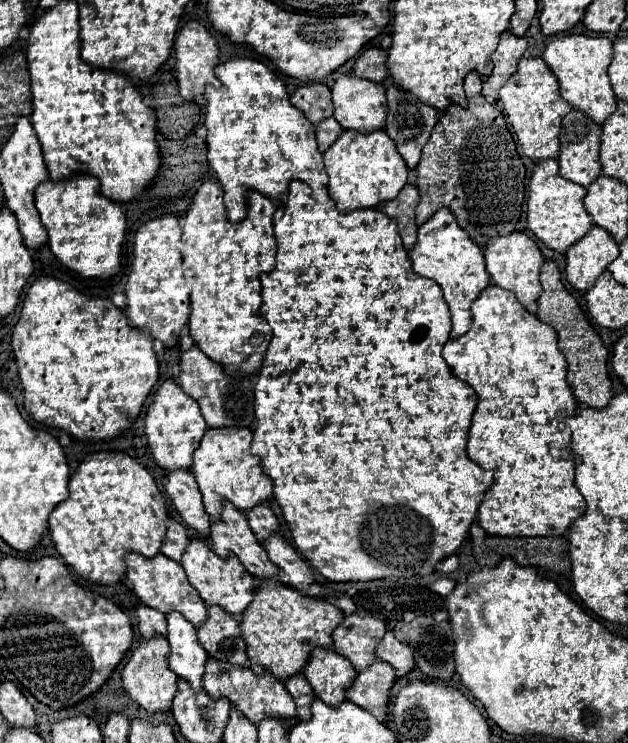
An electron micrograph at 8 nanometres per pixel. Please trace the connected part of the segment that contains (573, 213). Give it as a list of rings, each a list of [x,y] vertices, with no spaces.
[[[546,159],[540,161],[534,169],[534,175],[530,179],[530,195],[528,195],[528,229],[550,249],[558,253],[566,253],[568,247],[572,247],[576,241],[580,241],[592,223],[592,217],[584,209],[584,197],[586,189],[580,185],[572,185],[564,177],[560,177],[558,161]]]

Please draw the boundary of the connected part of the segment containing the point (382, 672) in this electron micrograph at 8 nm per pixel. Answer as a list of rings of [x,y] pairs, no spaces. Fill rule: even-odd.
[[[378,659],[376,663],[372,663],[372,667],[356,675],[354,685],[346,693],[346,699],[370,711],[382,723],[388,723],[390,689],[394,683],[396,683],[396,671],[388,663]]]

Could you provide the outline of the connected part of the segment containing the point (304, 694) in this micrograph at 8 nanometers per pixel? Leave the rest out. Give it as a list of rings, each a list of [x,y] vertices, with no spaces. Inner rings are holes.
[[[302,673],[294,675],[292,679],[286,679],[286,689],[288,693],[292,695],[294,703],[296,703],[296,713],[298,713],[298,719],[300,721],[308,721],[312,717],[312,711],[310,711],[310,705],[314,701],[314,691],[310,687],[310,683],[304,679]]]

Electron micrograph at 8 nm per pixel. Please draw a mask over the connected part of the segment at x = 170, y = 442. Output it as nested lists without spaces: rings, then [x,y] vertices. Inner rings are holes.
[[[166,379],[156,391],[154,401],[146,411],[146,437],[156,463],[164,471],[190,469],[192,455],[200,445],[204,433],[206,433],[206,423],[204,417],[200,415],[200,407],[196,407],[196,403],[188,399],[188,395],[184,395],[184,391],[172,379]]]

